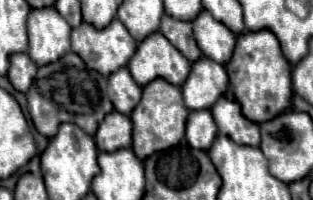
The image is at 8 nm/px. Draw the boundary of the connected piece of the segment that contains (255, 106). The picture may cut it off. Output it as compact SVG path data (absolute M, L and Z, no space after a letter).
M270 30L240 34L232 60L226 64L226 72L230 74L230 86L242 106L242 114L252 122L266 122L266 118L274 118L274 114L290 108L290 62L282 56L280 44Z

